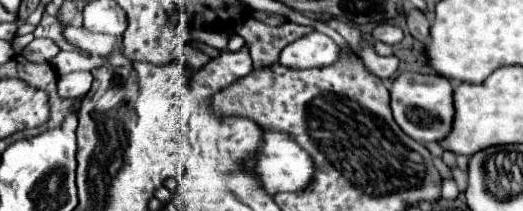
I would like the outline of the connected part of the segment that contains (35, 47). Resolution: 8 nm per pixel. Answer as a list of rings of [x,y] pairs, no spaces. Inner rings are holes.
[[[34,39],[32,43],[28,43],[24,47],[22,55],[28,57],[28,61],[34,61],[34,63],[50,63],[50,59],[54,59],[58,51],[60,49],[52,39]]]

